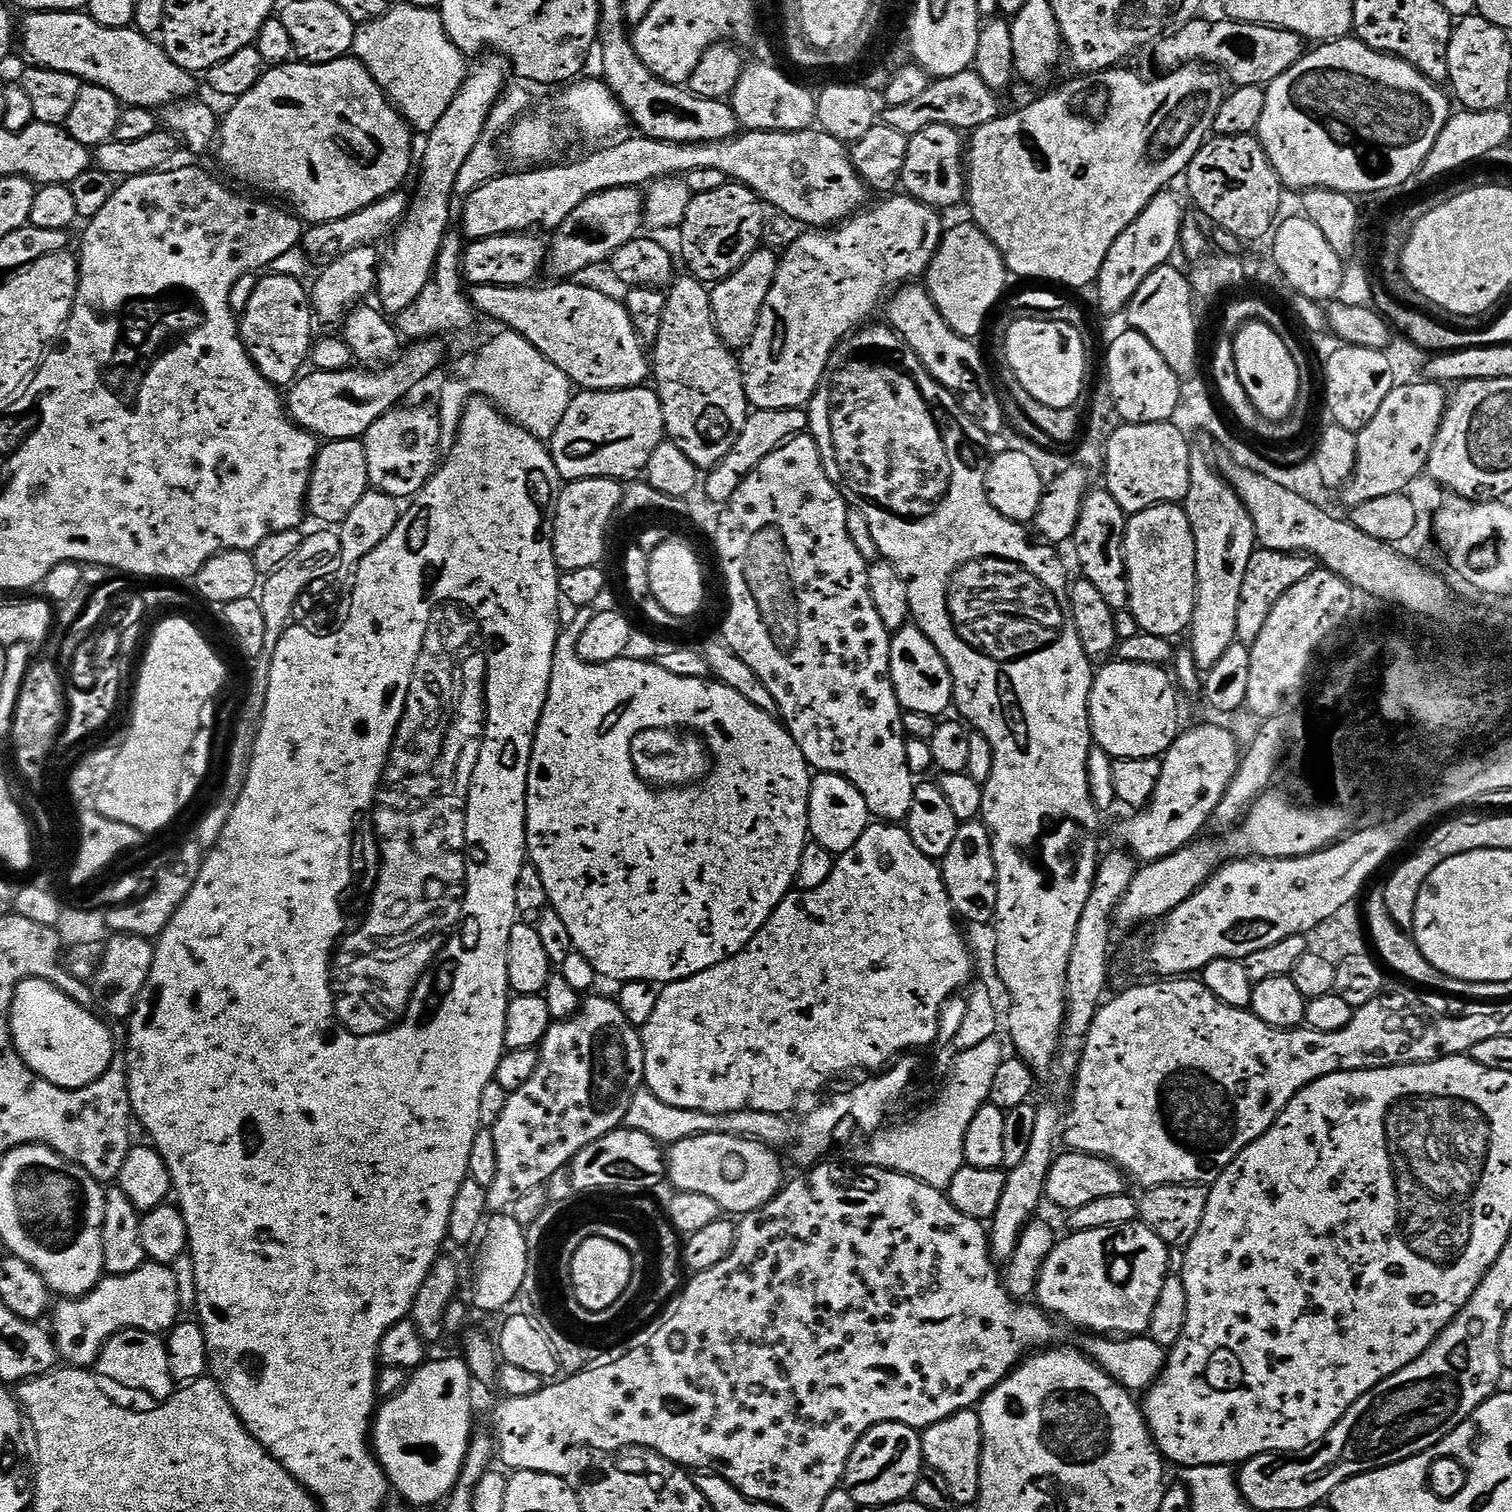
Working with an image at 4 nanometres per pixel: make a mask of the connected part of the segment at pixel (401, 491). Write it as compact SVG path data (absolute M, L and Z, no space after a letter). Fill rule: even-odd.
M397 406L385 416L378 417L362 438L369 485L375 491L390 494L401 502L414 498L424 489L442 460L439 415L428 408L404 407Z

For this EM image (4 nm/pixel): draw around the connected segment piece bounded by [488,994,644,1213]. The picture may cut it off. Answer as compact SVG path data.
M589 995L577 1014L549 1026L538 1046L538 1070L526 1086L509 1095L502 1118L490 1129L498 1149L498 1178L488 1188L488 1206L493 1213L503 1213L526 1194L543 1189L543 1184L555 1172L565 1171L590 1142L621 1127L632 1096L641 1091L641 1033L626 1022L615 999L596 995Z

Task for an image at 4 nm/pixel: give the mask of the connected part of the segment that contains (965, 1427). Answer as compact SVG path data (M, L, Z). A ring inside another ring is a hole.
M965 1410L923 1429L925 1465L946 1477L954 1493L954 1505L975 1505L980 1499L982 1486L982 1458L984 1457L984 1431L979 1411Z

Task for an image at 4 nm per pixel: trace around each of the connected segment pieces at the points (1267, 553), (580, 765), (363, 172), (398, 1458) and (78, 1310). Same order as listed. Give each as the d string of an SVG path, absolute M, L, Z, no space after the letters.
M1263 547L1253 552L1250 566L1246 566L1246 578L1242 578L1242 598L1238 602L1237 641L1249 646L1257 644L1266 626L1266 618L1270 618L1270 610L1274 610L1278 598L1282 598L1282 594L1302 582L1302 578L1306 578L1311 572L1317 571L1317 568L1317 561L1308 554L1276 552L1274 549Z
M558 654L552 663L550 674L550 686L548 697L544 703L544 709L540 715L540 721L536 727L536 737L532 743L532 757L528 767L528 797L526 798L526 849L527 859L542 874L542 883L546 885L546 894L550 907L556 911L558 918L566 925L566 930L572 939L572 947L581 952L586 958L590 958L590 966L601 976L609 976L615 982L627 982L629 980L645 980L657 986L673 984L676 980L685 980L702 970L710 970L710 966L718 966L723 960L729 960L734 954L738 954L751 940L758 930L770 918L770 914L782 902L782 898L793 891L798 874L798 862L802 862L802 850L810 843L808 831L808 799L812 789L813 773L810 771L808 759L802 754L802 750L794 742L794 738L788 733L787 727L771 711L764 711L756 705L752 705L742 694L735 692L727 685L717 682L712 678L699 680L698 678L678 678L678 674L670 674L670 670L662 670L655 662L648 664L644 660L628 660L621 658L611 660L605 664L592 664L588 660L582 660L575 654Z
M355 58L329 64L293 62L272 66L254 90L235 101L218 128L220 160L240 180L288 196L301 221L324 224L354 215L396 192L412 164L414 128L381 90L368 69Z
M432 1360L411 1373L408 1385L393 1400L379 1405L374 1416L374 1455L384 1469L388 1483L412 1504L436 1504L453 1493L467 1458L472 1428L472 1386L474 1379L465 1361Z
M146 1262L141 1268L125 1276L105 1275L100 1283L96 1285L93 1292L88 1293L86 1296L61 1299L55 1305L54 1311L50 1316L59 1355L63 1359L65 1356L68 1359L65 1361L69 1365L91 1369L95 1365L97 1358L99 1358L101 1350L104 1349L105 1342L114 1334L125 1332L127 1328L137 1328L143 1332L164 1334L175 1328L182 1316L179 1286L176 1278L177 1275L169 1265Z

